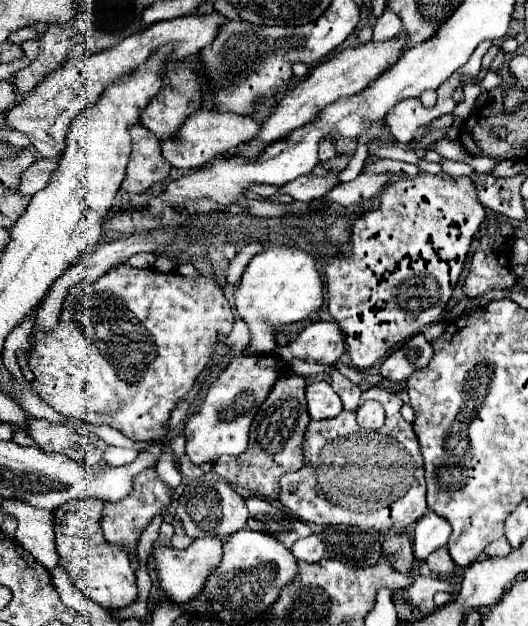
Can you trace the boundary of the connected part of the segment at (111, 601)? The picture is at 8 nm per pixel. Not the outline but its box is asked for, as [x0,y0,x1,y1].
[52,498,138,610]

